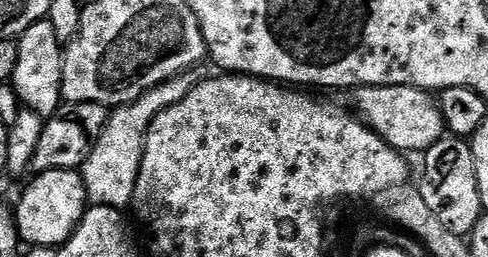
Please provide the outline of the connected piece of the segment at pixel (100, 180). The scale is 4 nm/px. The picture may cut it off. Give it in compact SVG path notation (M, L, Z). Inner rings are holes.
M195 67L186 70L179 77L173 77L163 83L152 87L140 99L130 105L117 106L107 116L106 126L88 159L82 164L82 184L86 187L86 196L93 204L107 205L113 209L125 210L130 205L130 200L136 187L136 179L142 162L142 148L146 142L146 132L156 119L161 109L172 107L172 103L180 103L192 87L196 87L204 79L201 68Z

